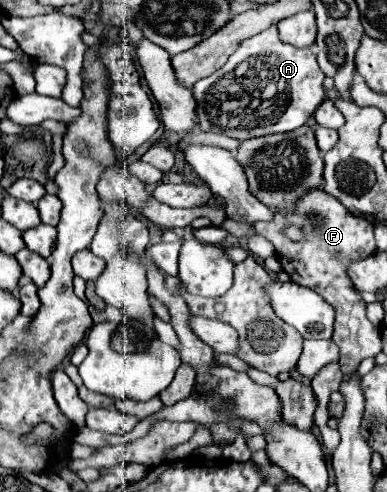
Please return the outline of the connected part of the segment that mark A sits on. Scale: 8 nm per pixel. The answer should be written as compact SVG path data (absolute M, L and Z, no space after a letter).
M269 27L255 37L249 37L239 45L239 49L227 59L227 63L215 71L213 75L201 79L193 87L193 95L197 99L197 123L201 131L221 133L239 141L251 137L263 137L271 133L287 133L307 123L307 119L315 113L315 109L325 99L323 89L323 71L315 61L313 49L297 49L293 45L281 43L277 35L277 27Z

